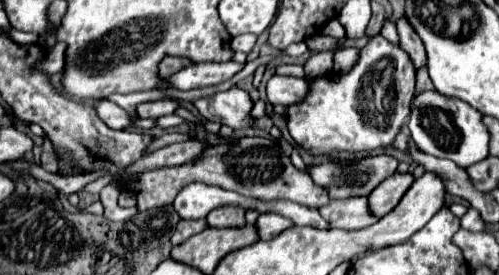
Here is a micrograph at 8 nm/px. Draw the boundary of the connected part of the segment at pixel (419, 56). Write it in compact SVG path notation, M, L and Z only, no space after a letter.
M405 17L399 19L399 23L397 23L397 31L399 31L399 39L401 39L401 49L411 57L415 69L425 67L425 63L427 63L425 47L423 47L423 43L421 43L419 35L413 31L413 27L407 23Z

